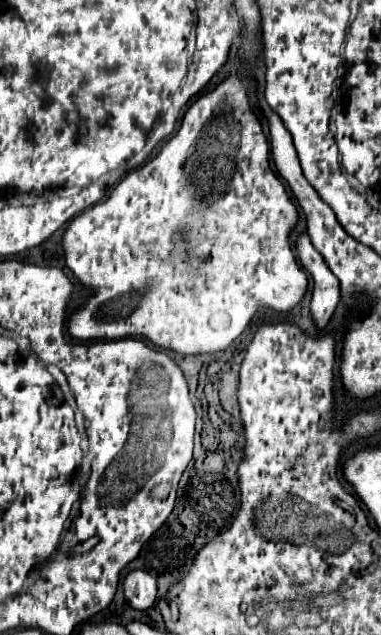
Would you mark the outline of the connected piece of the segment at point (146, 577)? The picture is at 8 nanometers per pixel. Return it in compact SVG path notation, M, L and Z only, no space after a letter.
M130 571L124 579L124 595L130 607L146 611L156 601L156 577L148 571Z

